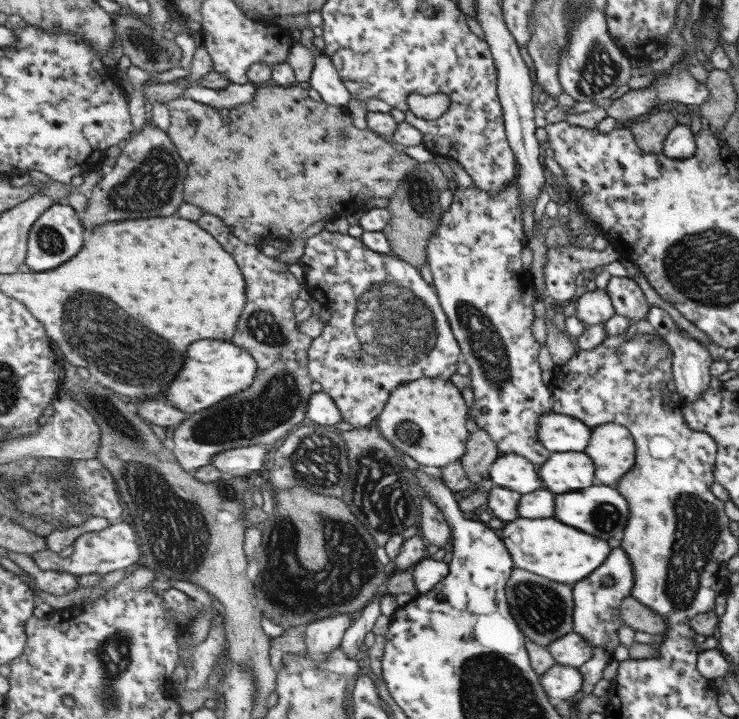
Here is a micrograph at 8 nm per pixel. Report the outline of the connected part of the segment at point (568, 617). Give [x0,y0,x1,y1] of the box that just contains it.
[506,566,574,647]

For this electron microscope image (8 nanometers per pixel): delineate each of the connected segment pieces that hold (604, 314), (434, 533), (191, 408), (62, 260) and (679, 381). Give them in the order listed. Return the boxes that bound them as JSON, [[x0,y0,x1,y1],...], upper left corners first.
[[576,288,614,325],[420,493,452,548],[157,340,257,415],[26,203,86,272],[647,305,712,402]]

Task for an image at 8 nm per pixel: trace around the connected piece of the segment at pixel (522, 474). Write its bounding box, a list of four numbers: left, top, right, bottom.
[488,454,545,495]

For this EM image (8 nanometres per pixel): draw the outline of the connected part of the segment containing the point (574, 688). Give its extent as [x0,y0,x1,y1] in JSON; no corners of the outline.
[541,664,583,701]

